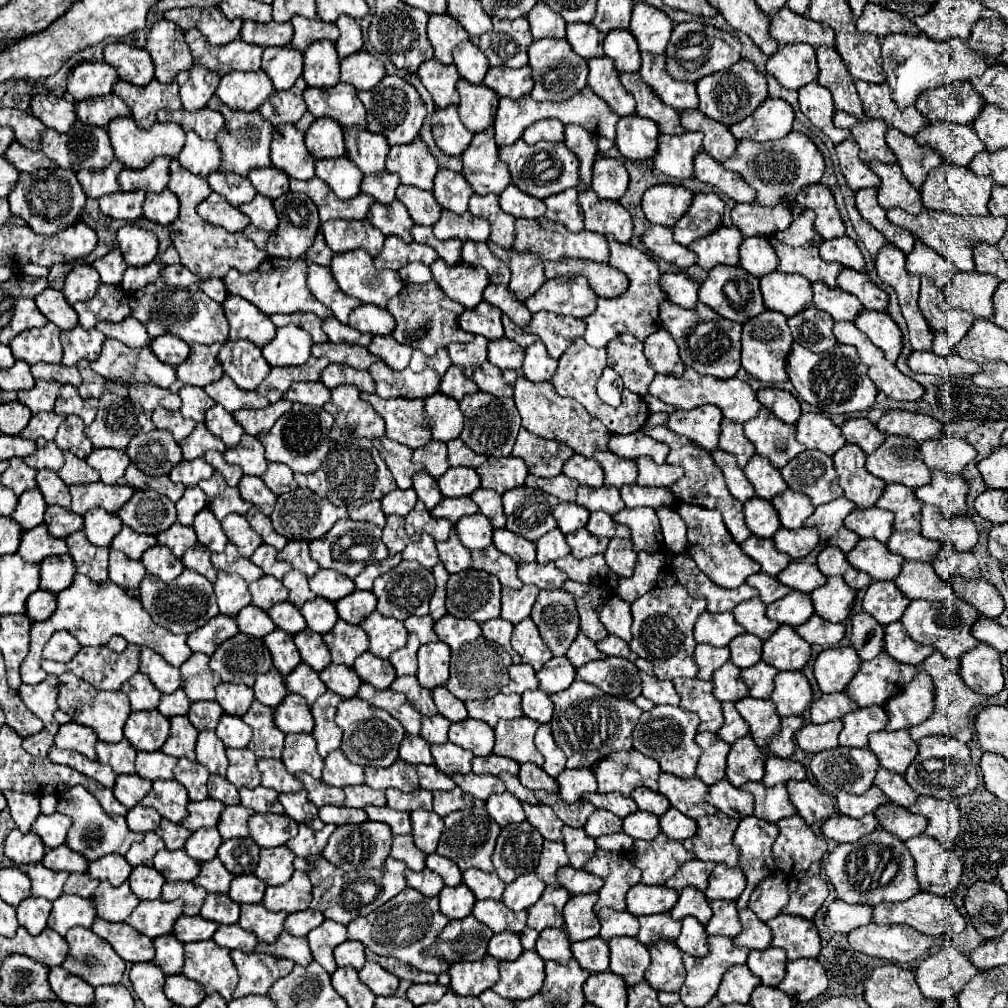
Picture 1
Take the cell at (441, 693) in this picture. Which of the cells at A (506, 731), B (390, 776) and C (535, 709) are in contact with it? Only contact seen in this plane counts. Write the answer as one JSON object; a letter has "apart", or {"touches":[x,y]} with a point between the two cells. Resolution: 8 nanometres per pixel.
{"A":"apart","B":"apart","C":"apart"}

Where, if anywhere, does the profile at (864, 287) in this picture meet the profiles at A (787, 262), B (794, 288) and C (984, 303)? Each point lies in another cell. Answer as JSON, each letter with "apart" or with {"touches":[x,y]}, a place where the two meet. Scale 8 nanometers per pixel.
{"A":{"touches":[838,276]},"B":"apart","C":"apart"}

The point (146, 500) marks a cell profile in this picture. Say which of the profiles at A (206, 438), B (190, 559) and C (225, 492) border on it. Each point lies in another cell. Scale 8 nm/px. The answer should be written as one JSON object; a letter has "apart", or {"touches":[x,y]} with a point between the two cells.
{"A":"apart","B":"apart","C":"apart"}

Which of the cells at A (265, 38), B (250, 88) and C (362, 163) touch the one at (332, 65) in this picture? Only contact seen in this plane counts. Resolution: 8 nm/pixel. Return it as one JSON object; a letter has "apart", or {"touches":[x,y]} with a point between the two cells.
{"A":"apart","B":"apart","C":"apart"}

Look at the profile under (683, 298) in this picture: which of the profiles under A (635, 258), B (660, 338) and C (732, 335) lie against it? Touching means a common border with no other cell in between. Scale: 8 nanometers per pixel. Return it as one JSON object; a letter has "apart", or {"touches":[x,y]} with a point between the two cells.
{"A":{"touches":[660,287]},"B":"apart","C":{"touches":[682,306]}}

